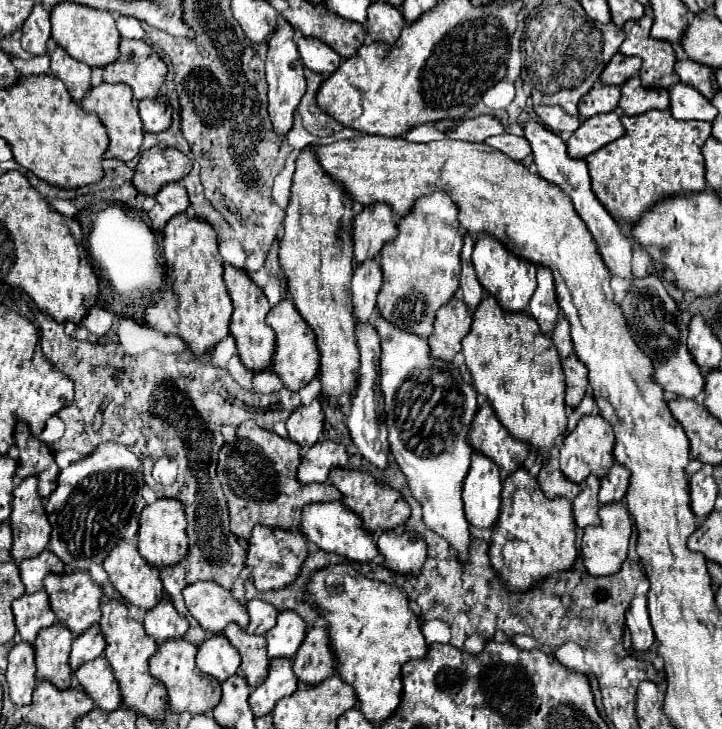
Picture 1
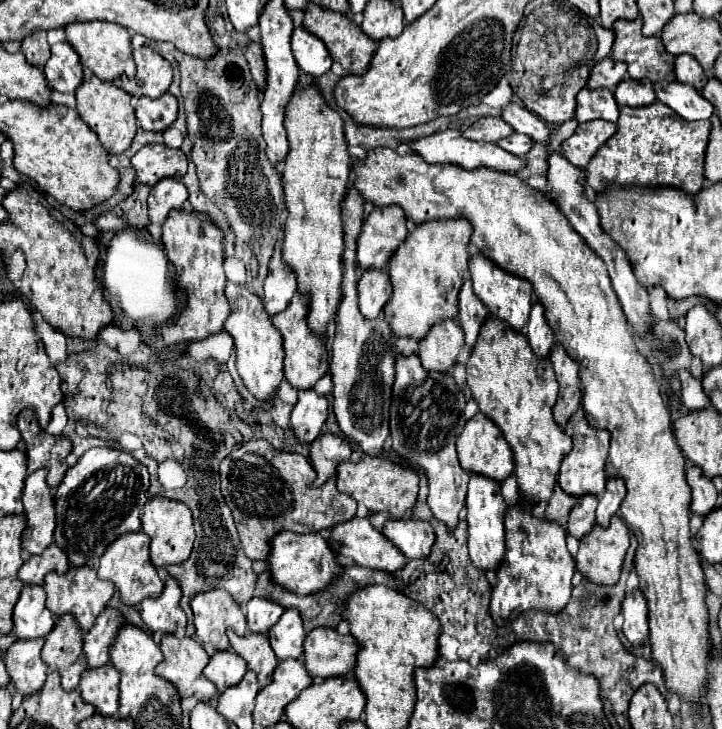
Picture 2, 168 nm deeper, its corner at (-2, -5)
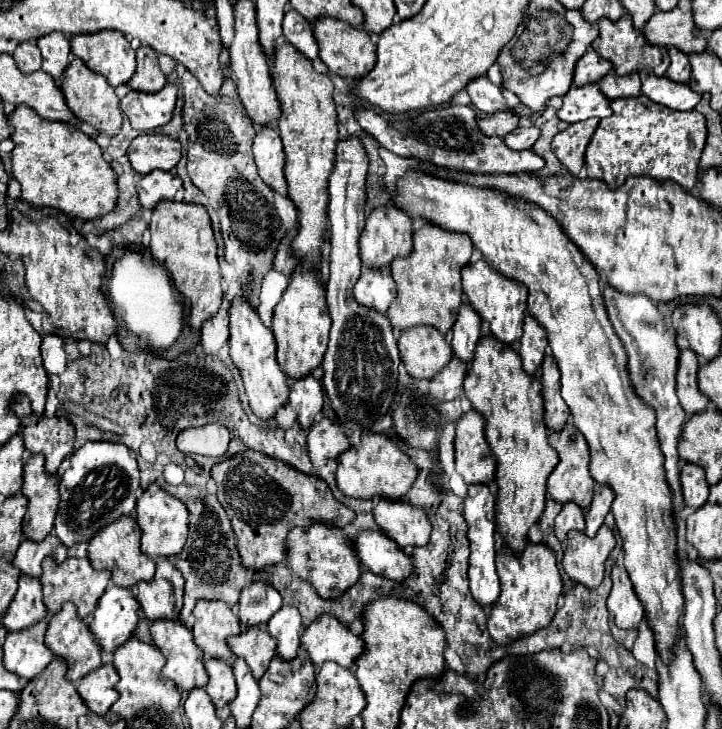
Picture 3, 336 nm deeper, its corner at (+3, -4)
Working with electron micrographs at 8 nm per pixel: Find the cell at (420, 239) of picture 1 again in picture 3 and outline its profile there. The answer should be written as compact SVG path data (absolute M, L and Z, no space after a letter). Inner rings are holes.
M431 224L415 230L411 254L405 258L395 258L391 262L391 274L397 284L395 302L387 310L391 326L405 330L411 326L427 324L435 326L441 334L447 334L457 318L457 310L463 300L461 268L469 264L471 252L473 244L467 234L449 232Z

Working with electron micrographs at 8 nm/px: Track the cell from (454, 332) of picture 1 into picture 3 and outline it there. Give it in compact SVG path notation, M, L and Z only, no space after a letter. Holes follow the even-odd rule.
M413 326L401 332L401 360L415 380L431 380L453 358L453 350L445 336L433 326Z

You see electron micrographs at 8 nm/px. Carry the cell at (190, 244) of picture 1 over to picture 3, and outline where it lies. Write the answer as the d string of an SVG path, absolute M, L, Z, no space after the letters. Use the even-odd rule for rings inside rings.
M159 202L151 216L151 256L167 268L173 278L175 288L189 302L189 326L193 332L199 332L205 320L213 318L223 302L221 274L217 260L217 242L211 228L209 214L201 204L187 202Z

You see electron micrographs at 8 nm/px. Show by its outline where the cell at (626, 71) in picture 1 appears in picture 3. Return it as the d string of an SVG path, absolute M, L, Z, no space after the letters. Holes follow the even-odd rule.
M587 50L585 56L577 62L575 66L575 76L573 82L575 86L585 86L585 84L595 84L599 82L603 76L607 76L613 70L611 62L601 58L595 50Z

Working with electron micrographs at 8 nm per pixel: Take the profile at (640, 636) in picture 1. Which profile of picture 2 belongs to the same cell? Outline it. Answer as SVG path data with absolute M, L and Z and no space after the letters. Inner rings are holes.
M640 589L632 591L622 601L622 631L632 645L640 645L648 639L648 607Z

